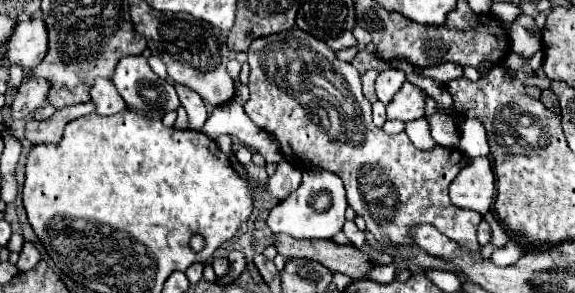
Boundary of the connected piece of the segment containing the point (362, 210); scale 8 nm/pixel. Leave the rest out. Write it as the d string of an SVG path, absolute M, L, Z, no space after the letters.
M300 28L258 38L246 54L250 64L250 98L244 104L246 114L252 118L254 124L262 126L280 142L282 154L286 160L290 160L290 164L314 164L340 176L348 194L348 204L358 216L364 218L366 230L374 234L384 250L398 246L416 248L412 246L410 232L420 224L432 224L456 244L470 248L470 252L478 250L476 226L480 222L480 214L454 208L448 198L450 182L468 162L462 152L442 146L436 146L432 150L418 150L408 140L406 132L400 132L398 136L388 136L384 130L376 128L372 124L370 104L362 96L358 70L352 64L338 60L324 42L302 32Z

